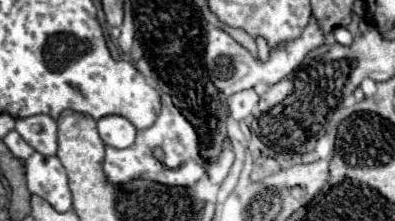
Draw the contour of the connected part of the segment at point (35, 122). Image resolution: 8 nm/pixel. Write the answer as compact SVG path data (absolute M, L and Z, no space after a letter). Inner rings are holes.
M32 115L16 119L16 131L22 139L42 155L56 155L56 119L48 115Z

